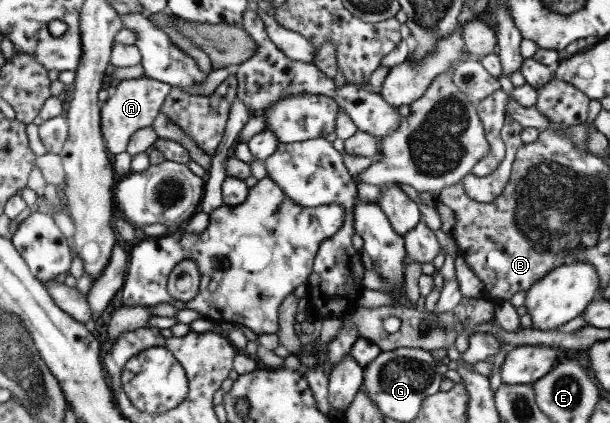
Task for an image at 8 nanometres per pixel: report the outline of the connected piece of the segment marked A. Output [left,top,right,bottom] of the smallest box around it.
[99,76,172,155]

